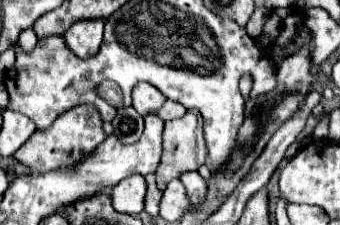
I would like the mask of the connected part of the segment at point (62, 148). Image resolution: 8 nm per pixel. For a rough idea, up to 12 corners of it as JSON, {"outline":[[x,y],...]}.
{"outline":[[94,105],[38,129],[16,159],[38,173],[68,167],[106,139]]}

